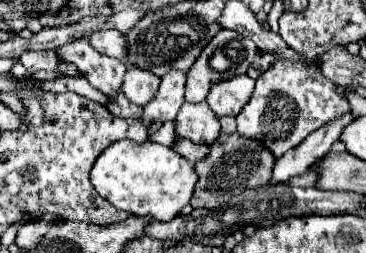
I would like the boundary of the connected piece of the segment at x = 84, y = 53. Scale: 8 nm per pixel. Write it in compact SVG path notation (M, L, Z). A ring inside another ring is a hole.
M74 40L66 46L60 46L58 56L66 62L76 64L80 74L108 98L118 96L122 88L122 80L126 74L126 64L114 58L108 58L94 48L90 48L88 40Z

